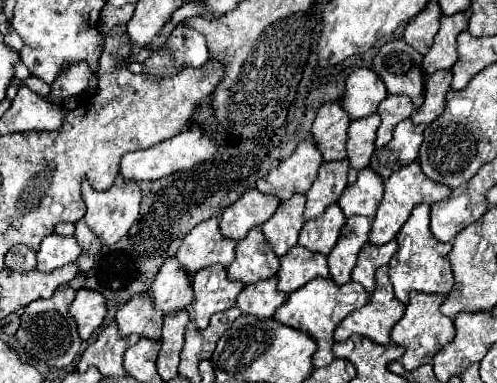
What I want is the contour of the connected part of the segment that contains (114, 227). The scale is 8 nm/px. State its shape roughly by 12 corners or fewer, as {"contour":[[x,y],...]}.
{"contour":[[83,181],[87,225],[117,243],[139,217],[135,181],[95,191]]}

